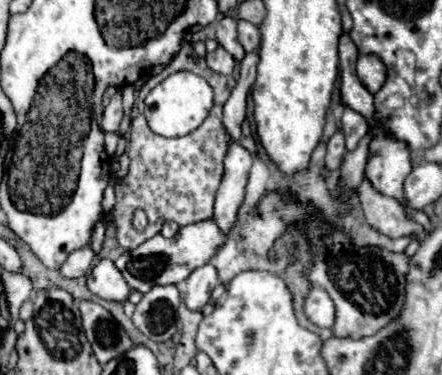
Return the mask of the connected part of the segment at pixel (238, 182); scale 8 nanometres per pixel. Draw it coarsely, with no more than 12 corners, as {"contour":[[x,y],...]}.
{"contour":[[229,146],[213,220],[223,234],[235,224],[253,156]]}

